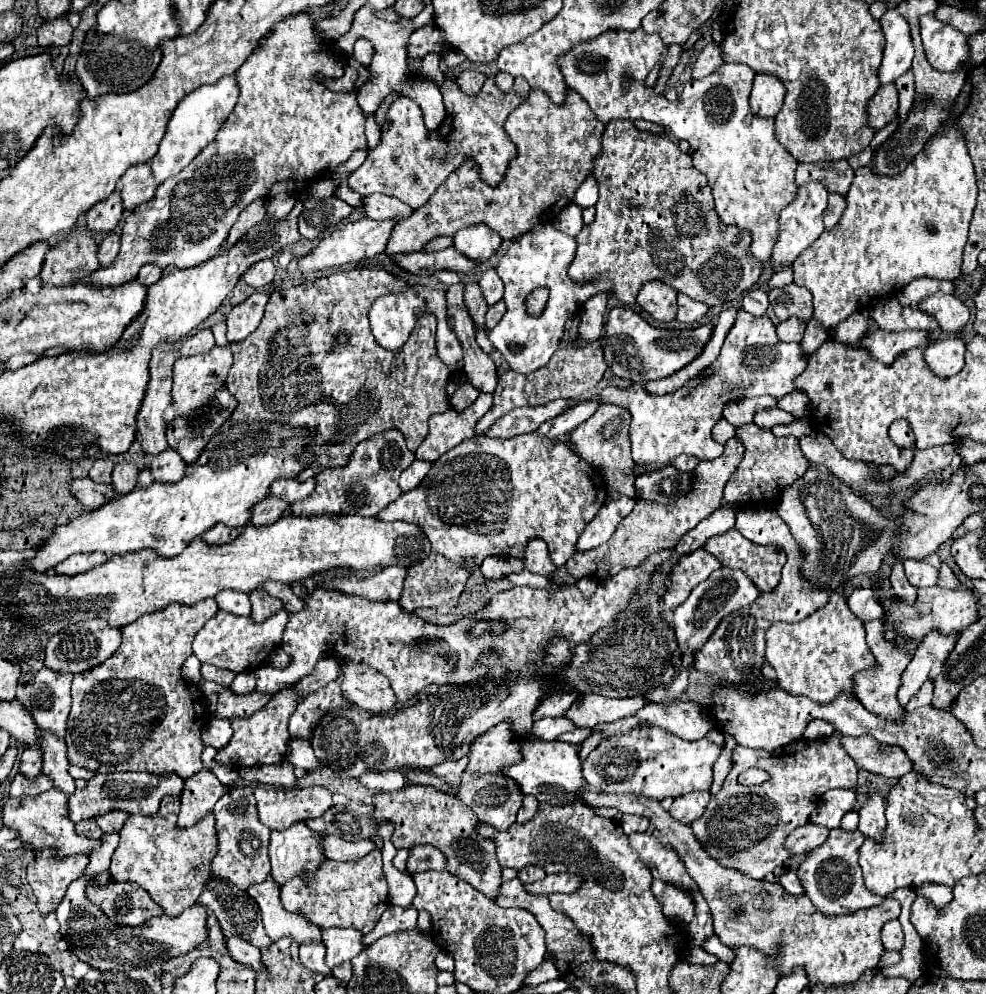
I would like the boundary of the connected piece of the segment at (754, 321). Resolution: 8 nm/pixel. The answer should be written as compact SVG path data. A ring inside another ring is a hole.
M738 308L736 320L726 334L718 358L702 370L702 374L690 378L682 388L658 396L650 394L644 384L630 388L606 386L592 398L602 404L616 404L632 414L632 460L642 468L642 474L650 474L662 470L680 454L688 454L698 460L718 458L724 452L724 446L712 438L712 428L722 418L724 406L740 398L764 394L780 400L794 390L794 380L804 372L804 368L806 358L800 352L800 344L778 342L776 328L768 316L752 316L744 308Z

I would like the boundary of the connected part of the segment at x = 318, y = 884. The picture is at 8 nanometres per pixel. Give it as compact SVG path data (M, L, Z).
M374 848L368 856L358 862L334 862L326 860L318 878L306 886L306 882L286 882L280 894L282 906L290 912L300 912L310 918L310 922L324 928L356 928L368 934L388 904L388 886L382 872L382 852Z

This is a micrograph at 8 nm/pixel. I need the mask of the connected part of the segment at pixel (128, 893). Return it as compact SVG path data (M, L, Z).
M110 880L106 886L88 884L86 898L120 926L142 926L146 920L164 914L164 910L152 902L150 894L136 882Z

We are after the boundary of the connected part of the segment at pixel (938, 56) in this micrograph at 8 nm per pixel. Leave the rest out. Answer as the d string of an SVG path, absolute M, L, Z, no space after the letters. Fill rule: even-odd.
M934 14L922 16L920 34L922 34L926 58L930 60L930 64L932 64L936 70L956 70L956 68L962 68L962 66L970 66L970 64L966 64L966 60L968 60L966 34L954 30L952 26L946 26L946 24L938 22L938 20L934 18Z

